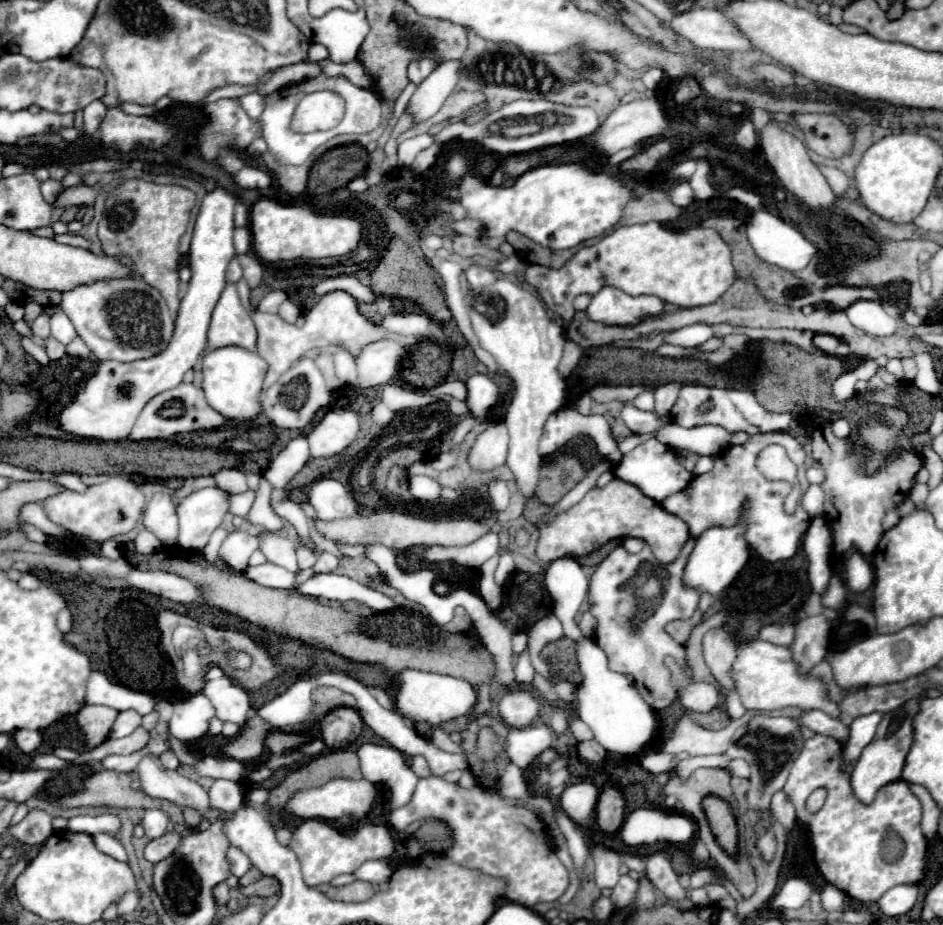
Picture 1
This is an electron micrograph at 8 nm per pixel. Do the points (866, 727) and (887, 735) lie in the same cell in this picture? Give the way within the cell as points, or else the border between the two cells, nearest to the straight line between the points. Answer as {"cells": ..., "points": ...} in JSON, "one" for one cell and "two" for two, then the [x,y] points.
{"cells":"two","points":[[857,761],[864,748],[867,748],[868,744],[876,737],[883,713]]}

